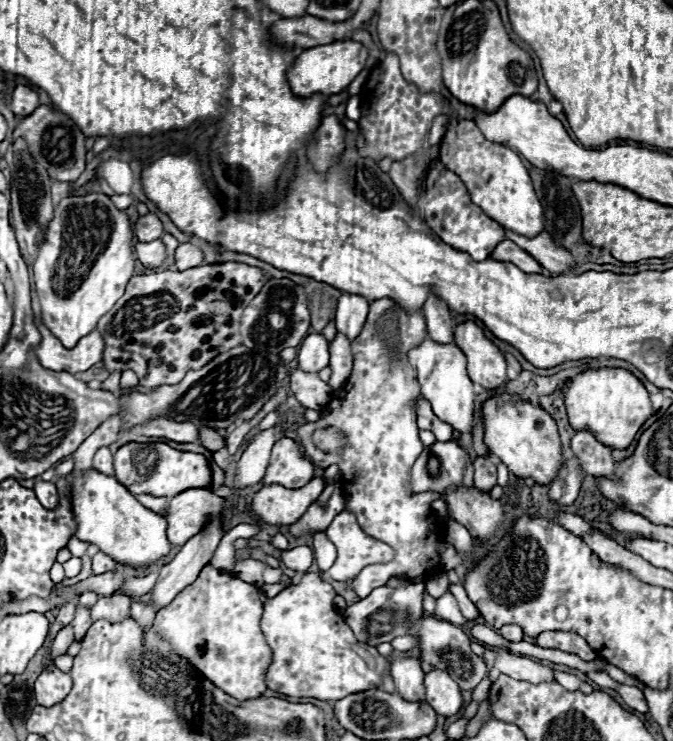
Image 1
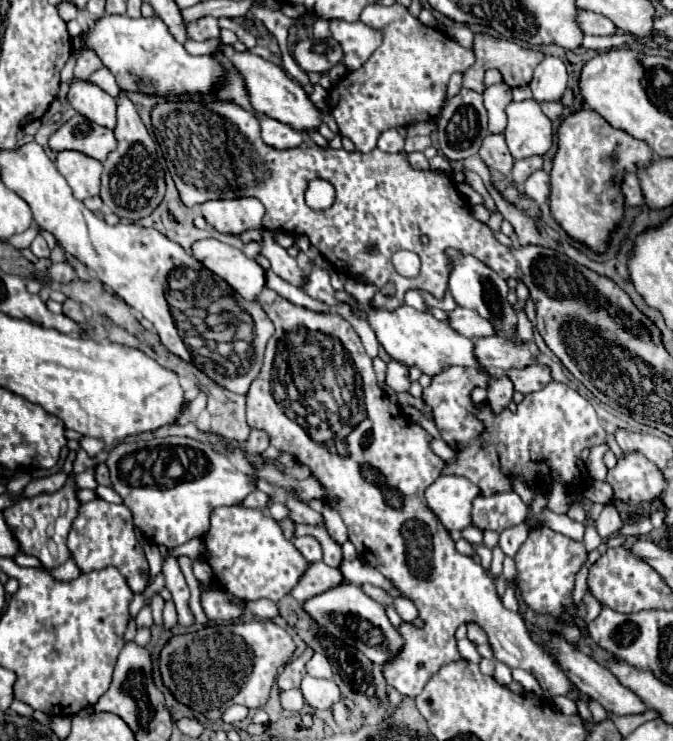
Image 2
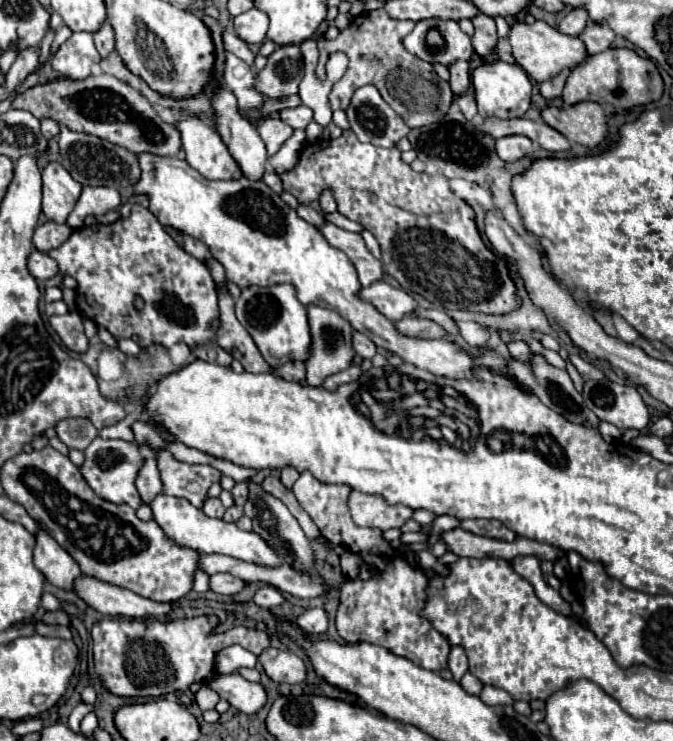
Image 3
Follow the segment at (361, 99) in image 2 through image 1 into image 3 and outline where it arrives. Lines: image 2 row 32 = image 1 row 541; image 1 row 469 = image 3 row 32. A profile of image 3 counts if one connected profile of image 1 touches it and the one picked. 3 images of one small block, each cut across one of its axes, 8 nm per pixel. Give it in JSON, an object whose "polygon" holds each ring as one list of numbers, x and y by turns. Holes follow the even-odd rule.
{"polygon":[[380,8,380,10,372,10,368,14,360,14,360,16,352,18,352,22,344,30,340,30,338,38,334,38,334,40,324,38,324,34,318,36,316,42,318,42,320,60,316,66,316,78,326,76,324,64,328,60,328,54,332,54,334,50,342,50,350,58,346,74,334,84,334,88,330,92,330,108,332,110,346,110,352,94,360,86,374,84,378,88,378,92,382,94,382,98,390,104,390,108,398,116,402,116,402,120,410,128,420,128,420,126,438,122,448,112,448,108,454,100,454,94,452,94,450,84,436,76,430,62,420,60,418,56,410,54,404,48,402,40,412,30,414,30,412,20,392,20]]}

